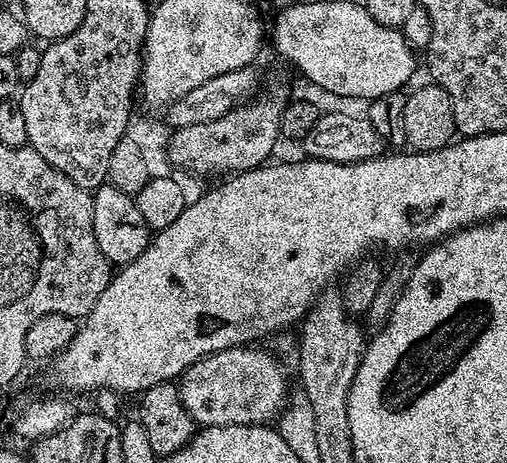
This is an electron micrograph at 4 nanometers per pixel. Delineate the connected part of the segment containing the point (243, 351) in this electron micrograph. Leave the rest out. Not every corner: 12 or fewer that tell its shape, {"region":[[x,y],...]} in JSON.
{"region":[[253,345],[210,353],[177,384],[199,427],[268,424],[289,399]]}

